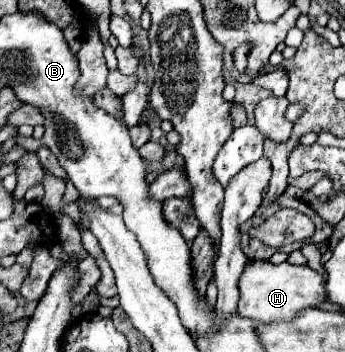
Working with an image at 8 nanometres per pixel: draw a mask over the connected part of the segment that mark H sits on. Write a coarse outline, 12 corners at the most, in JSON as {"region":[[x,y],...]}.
{"region":[[252,260],[238,314],[272,324],[328,300],[310,266]]}

